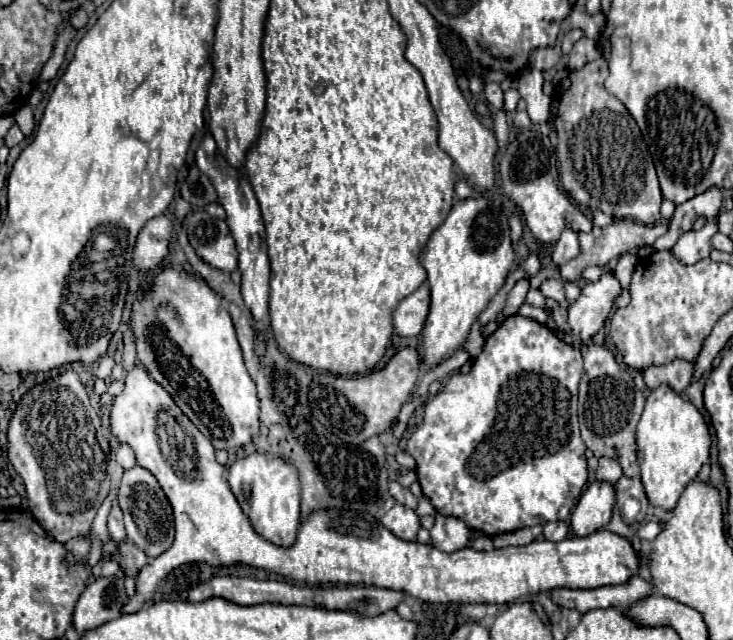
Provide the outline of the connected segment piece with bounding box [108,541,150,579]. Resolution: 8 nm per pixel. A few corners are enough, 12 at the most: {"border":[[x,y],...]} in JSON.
{"border":[[130,541],[116,543],[108,555],[126,577],[138,577],[148,555]]}

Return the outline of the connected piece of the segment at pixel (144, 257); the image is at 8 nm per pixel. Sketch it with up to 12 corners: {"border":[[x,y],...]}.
{"border":[[166,215],[144,225],[134,265],[148,273],[170,253],[172,221]]}

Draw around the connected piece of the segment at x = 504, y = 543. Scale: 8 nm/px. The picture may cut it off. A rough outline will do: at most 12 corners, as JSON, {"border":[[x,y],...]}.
{"border":[[542,525],[496,535],[500,549],[532,543],[542,535]]}

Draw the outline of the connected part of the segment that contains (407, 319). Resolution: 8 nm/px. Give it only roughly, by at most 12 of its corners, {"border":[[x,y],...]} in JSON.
{"border":[[422,283],[394,311],[394,331],[422,333],[430,311],[430,287]]}

